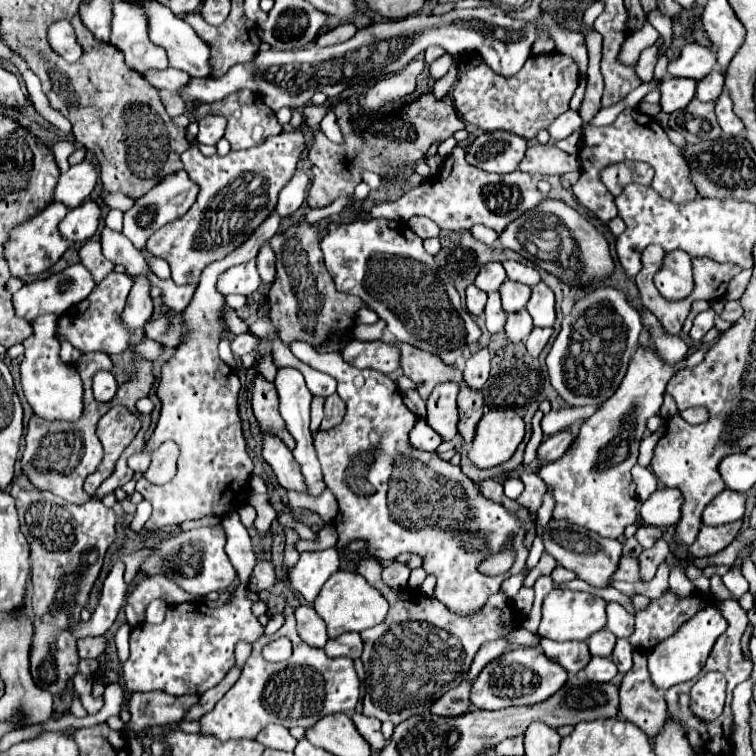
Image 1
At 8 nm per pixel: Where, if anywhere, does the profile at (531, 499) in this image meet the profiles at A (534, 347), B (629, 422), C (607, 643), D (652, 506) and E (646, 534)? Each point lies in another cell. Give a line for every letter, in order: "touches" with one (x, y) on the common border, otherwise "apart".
A: apart
B: touches (542, 479)
C: apart
D: apart
E: apart

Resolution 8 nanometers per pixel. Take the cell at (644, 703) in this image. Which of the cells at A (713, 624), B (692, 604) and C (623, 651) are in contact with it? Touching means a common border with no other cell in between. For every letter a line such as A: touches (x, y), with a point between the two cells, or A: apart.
A: touches (650, 675)
B: touches (640, 649)
C: touches (632, 662)

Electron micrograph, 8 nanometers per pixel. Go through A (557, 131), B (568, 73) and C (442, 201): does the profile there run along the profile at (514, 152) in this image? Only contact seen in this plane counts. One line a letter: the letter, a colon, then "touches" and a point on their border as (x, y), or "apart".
A: apart
B: touches (508, 131)
C: touches (484, 169)

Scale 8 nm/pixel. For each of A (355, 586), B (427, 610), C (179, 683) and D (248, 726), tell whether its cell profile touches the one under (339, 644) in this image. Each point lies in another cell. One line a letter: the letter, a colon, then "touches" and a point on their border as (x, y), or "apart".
A: touches (344, 633)
B: touches (362, 644)
C: apart
D: touches (336, 657)

